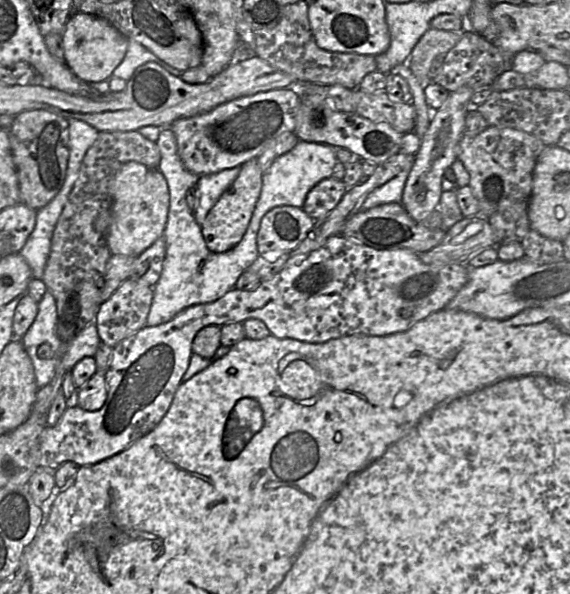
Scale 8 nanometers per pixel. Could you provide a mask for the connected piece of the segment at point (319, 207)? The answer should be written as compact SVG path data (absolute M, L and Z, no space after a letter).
M326 178L309 191L302 210L315 221L332 211L348 189L342 180Z

